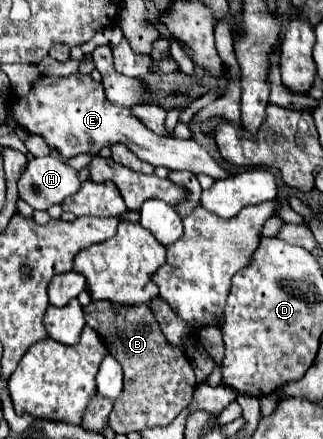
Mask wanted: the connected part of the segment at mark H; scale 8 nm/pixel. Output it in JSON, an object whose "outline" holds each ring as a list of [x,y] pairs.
{"outline":[[[46,155],[34,157],[28,163],[24,175],[18,179],[18,193],[32,209],[46,211],[52,205],[62,203],[66,197],[72,197],[80,185],[76,169],[60,157]]]}

